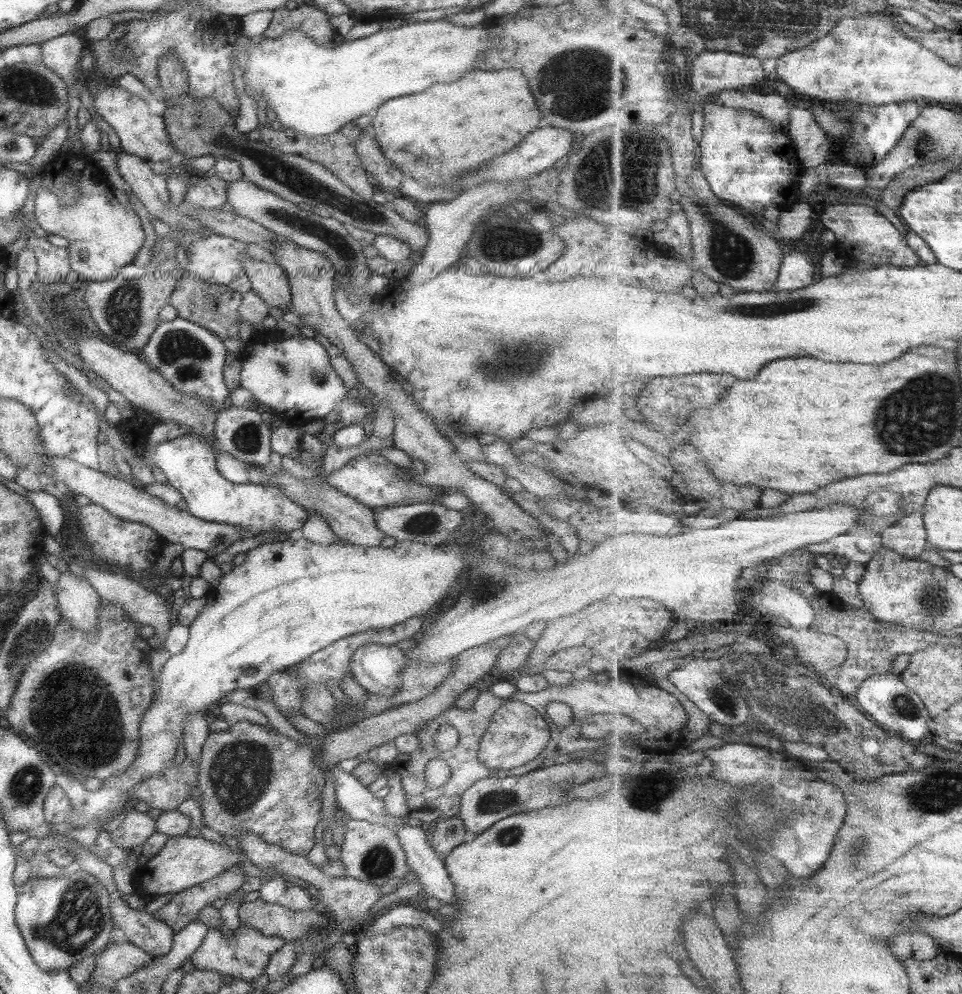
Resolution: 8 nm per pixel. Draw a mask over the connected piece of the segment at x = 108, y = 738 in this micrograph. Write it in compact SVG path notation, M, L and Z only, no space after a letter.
M102 600L97 614L96 630L92 634L72 629L64 618L59 619L51 642L43 651L36 653L19 675L17 688L9 700L7 722L19 736L33 740L47 754L47 758L51 758L51 762L65 772L81 776L81 781L83 778L97 778L103 782L121 774L135 759L139 721L149 707L154 688L147 653L133 646L142 624L133 622L116 604Z

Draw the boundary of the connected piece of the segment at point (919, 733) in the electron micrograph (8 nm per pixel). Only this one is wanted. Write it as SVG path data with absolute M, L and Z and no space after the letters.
M877 673L865 680L857 695L852 700L859 706L864 714L877 720L883 728L907 740L921 740L929 732L931 713L925 707L924 701L905 685L900 675L892 673Z

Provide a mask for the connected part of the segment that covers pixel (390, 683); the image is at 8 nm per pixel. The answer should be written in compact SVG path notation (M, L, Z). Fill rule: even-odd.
M366 644L350 654L349 668L359 689L389 699L399 687L399 675L406 661L404 652L396 645Z

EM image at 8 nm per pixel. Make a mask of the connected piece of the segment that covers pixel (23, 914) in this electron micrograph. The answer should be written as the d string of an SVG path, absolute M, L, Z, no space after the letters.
M76 868L65 876L31 878L17 885L14 921L37 968L65 971L102 950L112 929L108 904L107 893L97 879Z

